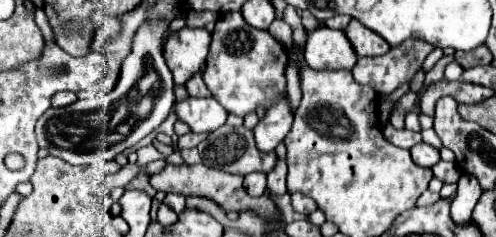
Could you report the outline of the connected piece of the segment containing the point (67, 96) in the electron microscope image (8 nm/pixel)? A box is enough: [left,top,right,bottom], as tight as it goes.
[52,91,78,107]

